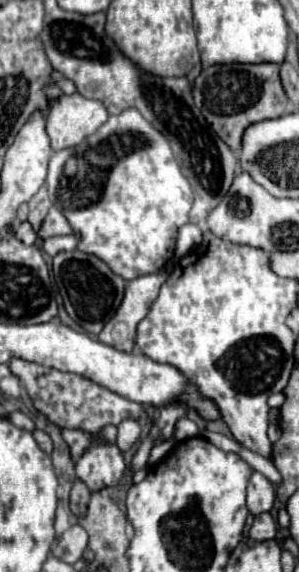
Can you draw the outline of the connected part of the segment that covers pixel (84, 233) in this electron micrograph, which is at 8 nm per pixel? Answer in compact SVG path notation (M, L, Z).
M135 108L123 110L119 116L111 116L93 136L85 140L85 148L81 142L79 146L55 152L49 160L47 184L53 206L63 212L79 240L77 250L101 258L125 280L153 274L165 266L165 262L173 256L177 230L189 222L189 210L193 206L191 186L181 174L181 166L175 160L167 138L157 132L157 128Z

